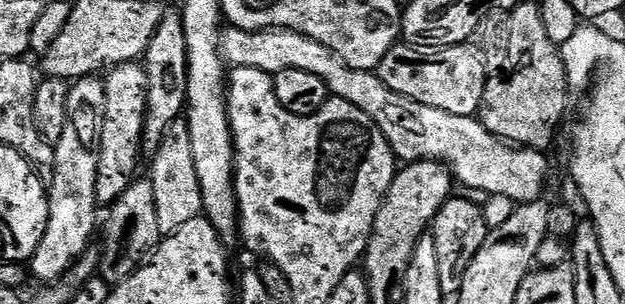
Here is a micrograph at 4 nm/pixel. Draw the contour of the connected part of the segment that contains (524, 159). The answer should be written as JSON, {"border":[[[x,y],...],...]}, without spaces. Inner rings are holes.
{"border":[[[234,27],[224,28],[221,34],[221,48],[223,60],[228,66],[240,69],[241,67],[253,67],[269,74],[277,74],[281,71],[296,69],[297,71],[309,71],[321,79],[321,83],[327,85],[327,92],[331,97],[345,99],[345,103],[353,103],[385,135],[391,152],[400,162],[412,161],[439,161],[446,165],[452,178],[459,181],[467,189],[476,189],[487,197],[505,195],[505,199],[513,199],[516,203],[538,201],[544,196],[543,188],[547,185],[547,156],[546,152],[537,149],[525,149],[518,145],[512,145],[502,141],[500,137],[494,137],[485,126],[475,117],[458,117],[449,115],[449,111],[437,111],[437,107],[425,107],[425,103],[417,103],[413,99],[405,99],[405,95],[397,95],[397,91],[389,91],[381,83],[378,72],[366,69],[354,69],[345,63],[329,47],[317,43],[317,39],[309,39],[292,29],[258,29],[250,33],[244,29]]]}

